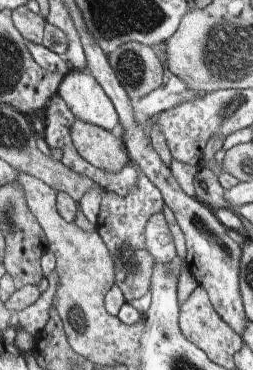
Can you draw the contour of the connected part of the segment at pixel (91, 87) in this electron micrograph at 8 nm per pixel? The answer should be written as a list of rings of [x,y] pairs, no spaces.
[[[69,70],[57,93],[78,120],[111,132],[117,128],[119,115],[112,100],[91,73]]]

